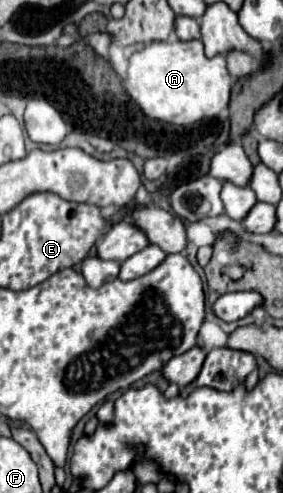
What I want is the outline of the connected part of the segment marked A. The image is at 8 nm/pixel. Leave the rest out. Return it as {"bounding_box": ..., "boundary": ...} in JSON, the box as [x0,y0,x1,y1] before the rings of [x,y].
{"bounding_box":[123,40,233,126],"boundary":[[[201,40],[149,42],[143,50],[131,54],[123,90],[131,102],[151,120],[187,126],[203,118],[215,118],[227,110],[233,78],[227,72],[225,56],[207,58]]]}

